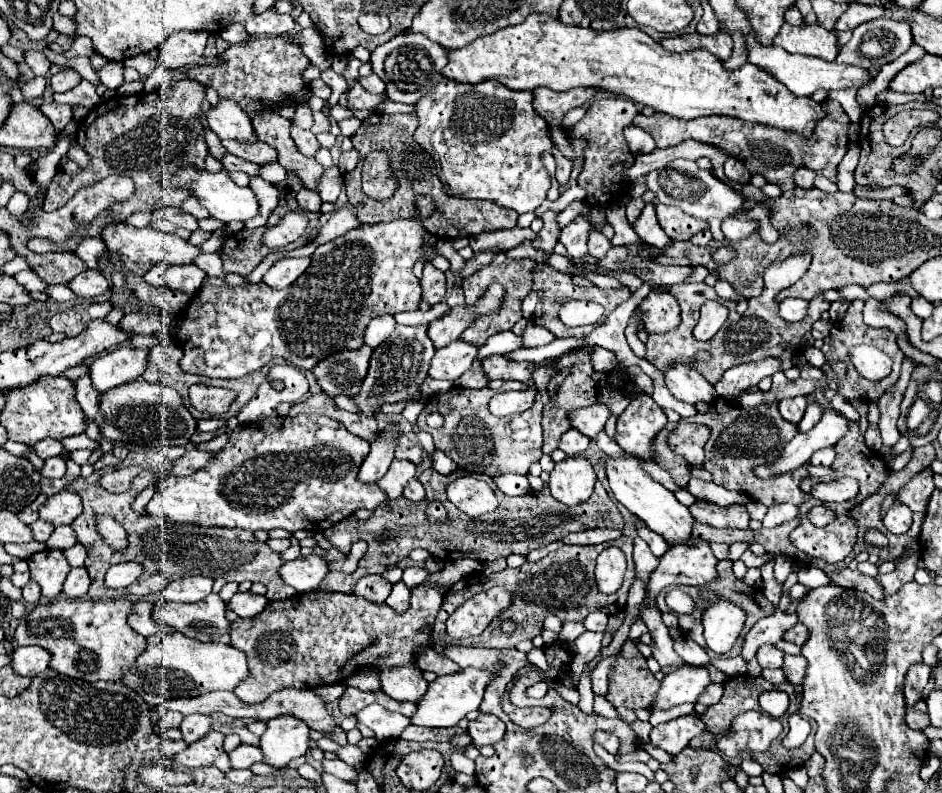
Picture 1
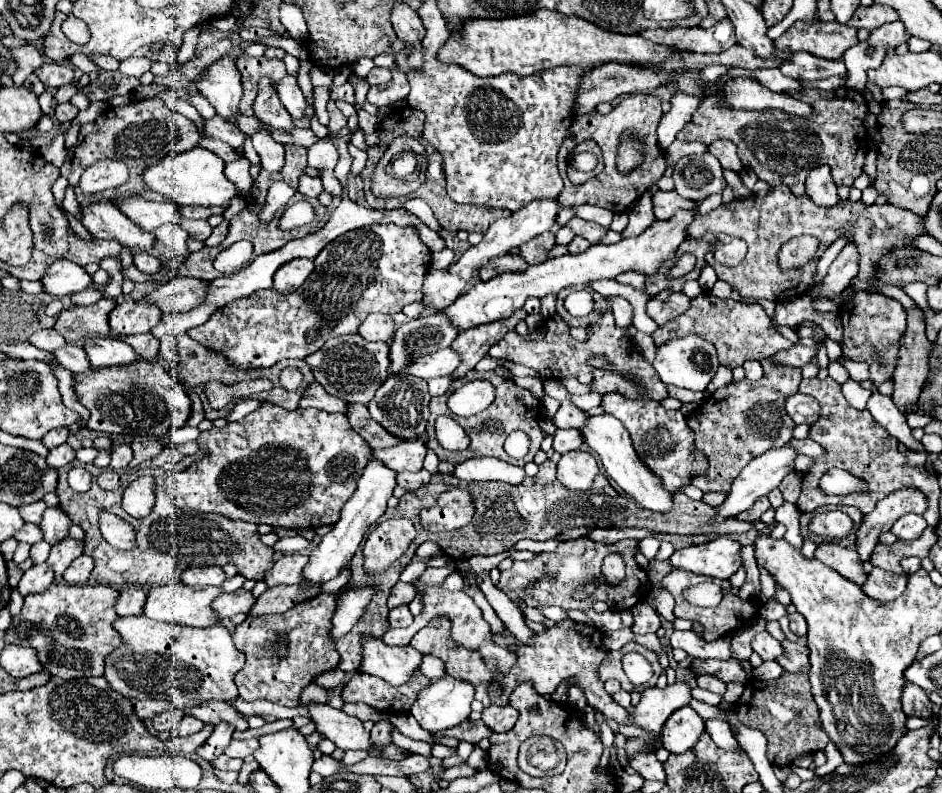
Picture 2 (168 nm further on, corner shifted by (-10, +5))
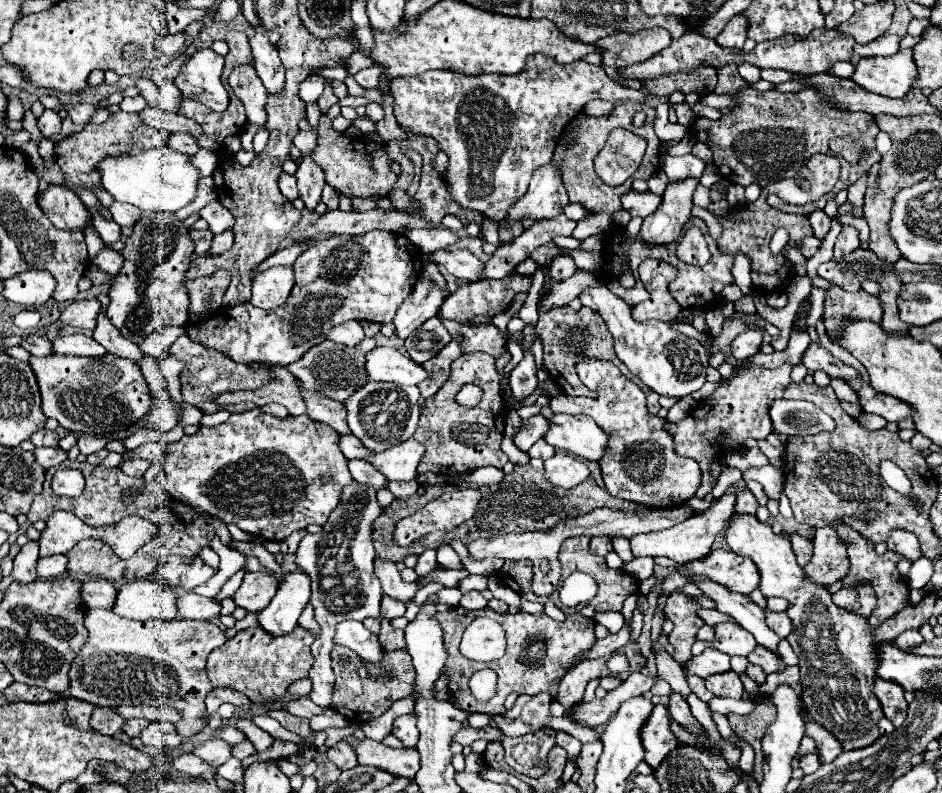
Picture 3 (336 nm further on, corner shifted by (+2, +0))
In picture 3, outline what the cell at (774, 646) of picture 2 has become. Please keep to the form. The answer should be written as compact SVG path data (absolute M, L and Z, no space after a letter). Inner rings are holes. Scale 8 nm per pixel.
M723 622L723 624L717 624L713 642L695 642L693 644L693 656L701 654L709 646L713 646L729 656L749 656L749 652L753 652L753 648L757 648L757 642L753 640L753 636L747 630L743 630L735 622Z

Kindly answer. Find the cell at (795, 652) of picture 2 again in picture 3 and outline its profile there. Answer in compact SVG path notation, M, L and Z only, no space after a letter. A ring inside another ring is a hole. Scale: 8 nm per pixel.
M757 646L757 648L747 656L747 660L749 660L751 664L761 666L767 674L771 674L771 672L777 672L777 670L779 670L777 664L781 662L781 656L779 656L777 652L769 652L769 648Z

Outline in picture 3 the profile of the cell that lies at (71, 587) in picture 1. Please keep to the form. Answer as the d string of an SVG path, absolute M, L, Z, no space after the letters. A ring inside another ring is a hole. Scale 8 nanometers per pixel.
M67 556L39 558L37 574L39 574L41 578L45 578L45 580L53 580L53 578L63 578L63 576L67 576Z

